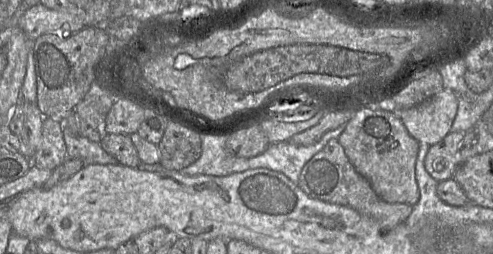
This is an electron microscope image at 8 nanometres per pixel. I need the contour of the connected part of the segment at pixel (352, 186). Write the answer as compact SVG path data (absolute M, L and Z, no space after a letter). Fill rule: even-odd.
M338 138L328 141L324 148L304 165L297 185L314 199L347 206L374 219L385 231L404 223L413 210L410 204L388 203L382 200L370 182L351 164Z

